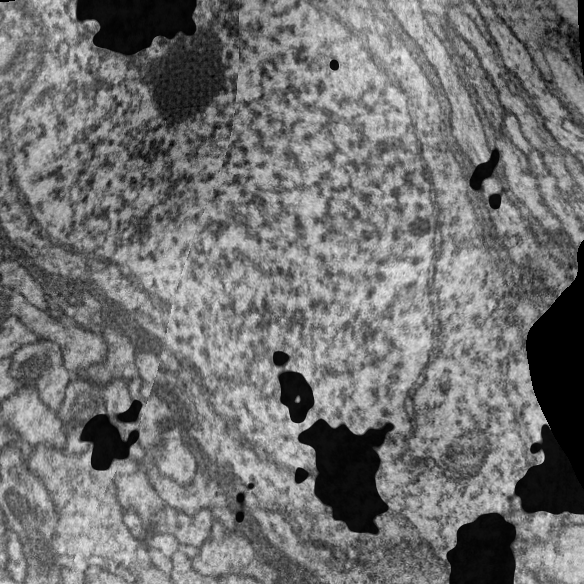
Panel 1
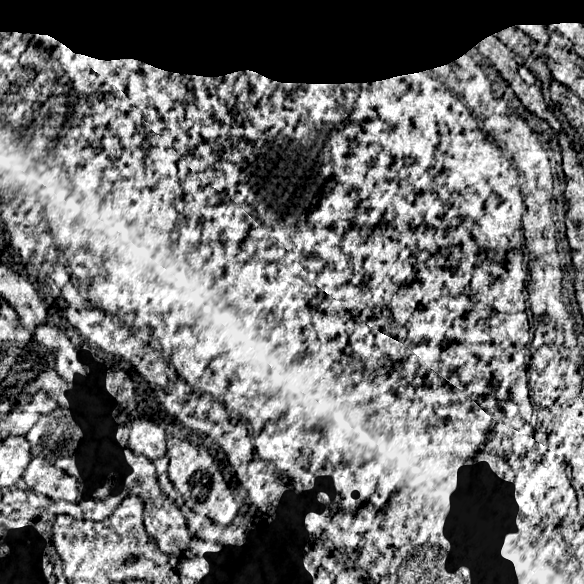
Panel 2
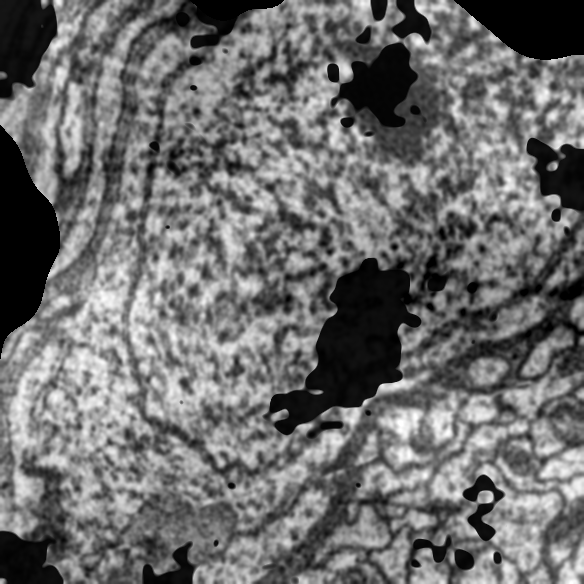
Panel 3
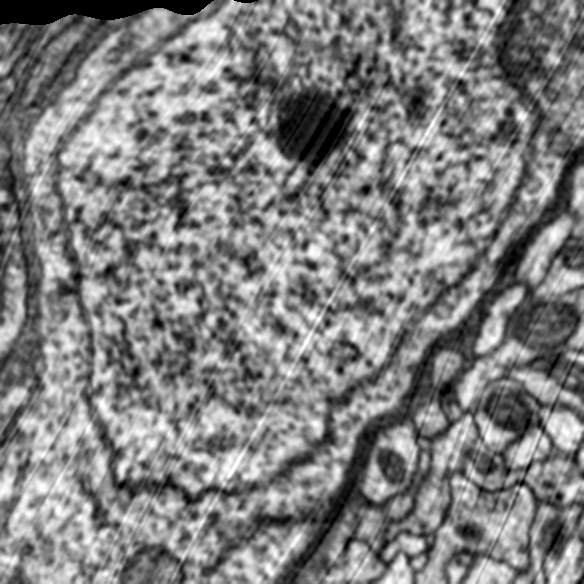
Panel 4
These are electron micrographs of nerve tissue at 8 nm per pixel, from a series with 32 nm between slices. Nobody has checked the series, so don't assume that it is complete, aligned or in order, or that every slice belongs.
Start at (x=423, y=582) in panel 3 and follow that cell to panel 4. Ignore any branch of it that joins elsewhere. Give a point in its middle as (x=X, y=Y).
(x=478, y=522)

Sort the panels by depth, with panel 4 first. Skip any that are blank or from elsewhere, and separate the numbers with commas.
4, 2, 3, 1

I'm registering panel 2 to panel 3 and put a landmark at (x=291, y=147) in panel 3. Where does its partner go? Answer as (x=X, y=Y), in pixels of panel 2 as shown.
(x=385, y=235)

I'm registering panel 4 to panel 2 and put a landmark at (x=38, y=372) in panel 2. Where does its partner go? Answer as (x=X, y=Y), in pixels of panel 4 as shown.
(x=522, y=336)

